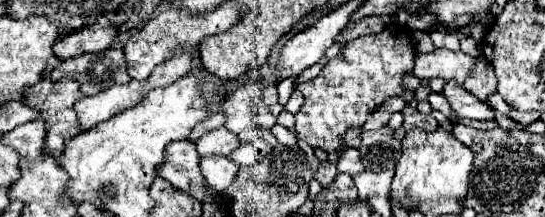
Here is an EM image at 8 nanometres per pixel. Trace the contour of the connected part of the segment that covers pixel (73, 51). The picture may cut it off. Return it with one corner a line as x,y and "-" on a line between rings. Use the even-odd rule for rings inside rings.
101,16
95,24
61,36
61,40
57,40
55,44
55,56
59,60
67,60
83,52
103,52
113,44
115,36
117,26
111,24
105,16

